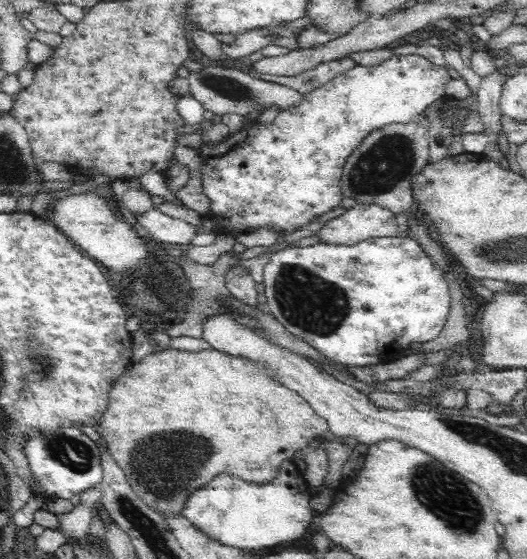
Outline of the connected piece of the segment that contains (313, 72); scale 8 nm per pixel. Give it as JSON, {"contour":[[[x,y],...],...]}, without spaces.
{"contour":[[[347,56],[332,62],[316,65],[314,69],[304,71],[296,76],[271,76],[269,74],[260,75],[257,73],[255,76],[260,80],[280,84],[303,94],[316,89],[318,86],[324,85],[330,79],[334,79],[334,77],[345,73],[348,69],[352,69],[356,64],[353,59]]]}

